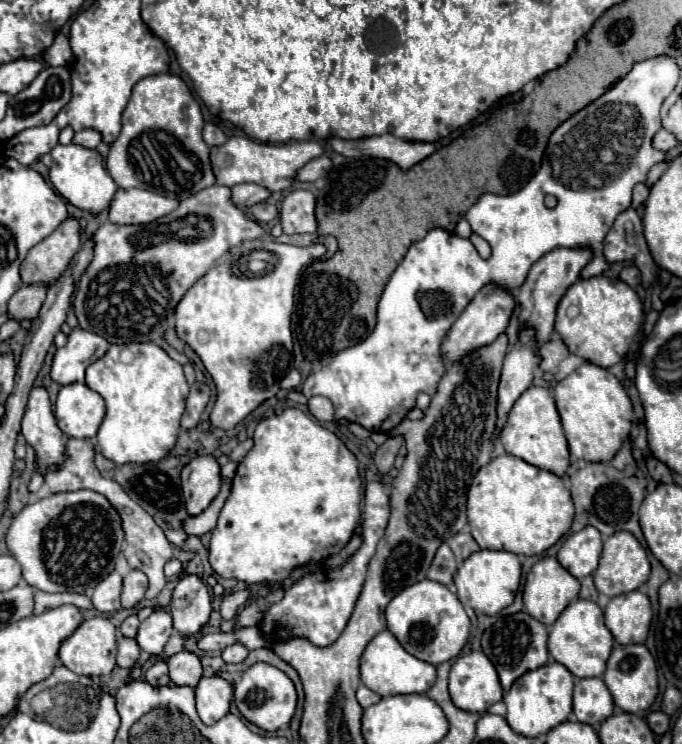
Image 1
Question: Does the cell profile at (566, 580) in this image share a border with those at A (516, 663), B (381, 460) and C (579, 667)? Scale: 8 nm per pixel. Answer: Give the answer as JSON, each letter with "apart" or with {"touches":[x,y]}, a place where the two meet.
{"A":{"touches":[536,619]},"B":"apart","C":{"touches":[562,611]}}

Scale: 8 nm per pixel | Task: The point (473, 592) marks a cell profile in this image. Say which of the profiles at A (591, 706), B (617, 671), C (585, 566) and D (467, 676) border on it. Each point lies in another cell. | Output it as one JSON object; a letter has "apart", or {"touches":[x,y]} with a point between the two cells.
{"A":"apart","B":"apart","C":"apart","D":"apart"}

